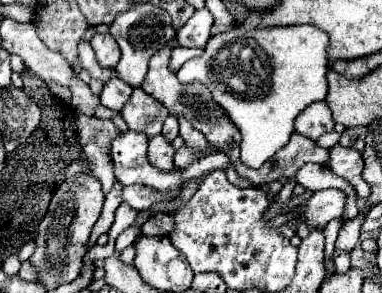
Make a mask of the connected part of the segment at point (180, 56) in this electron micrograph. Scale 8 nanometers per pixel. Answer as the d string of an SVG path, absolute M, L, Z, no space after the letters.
M178 47L172 51L172 65L170 69L172 71L178 71L186 61L194 59L194 57L200 57L204 53L204 49L188 49L188 47Z

